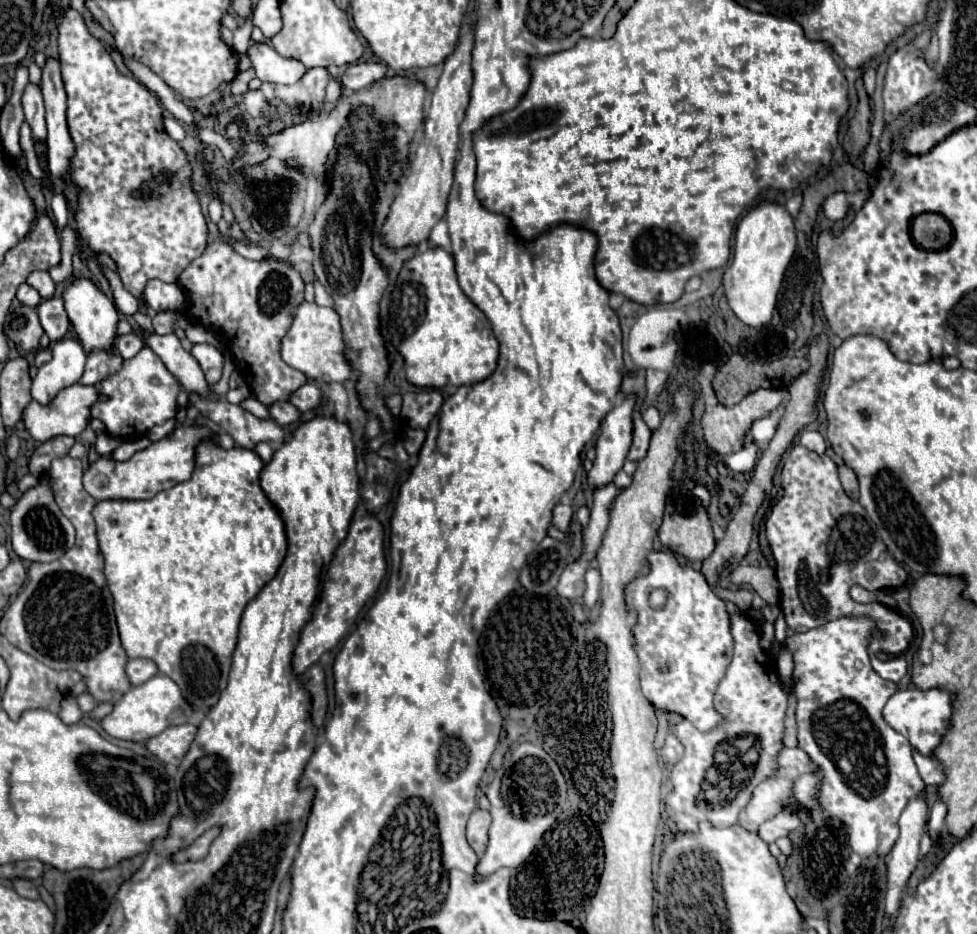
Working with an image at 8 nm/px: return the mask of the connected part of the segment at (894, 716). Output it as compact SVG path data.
M904 689L904 691L896 691L886 707L884 707L884 719L890 723L892 729L896 729L898 733L902 733L920 755L932 757L934 749L940 745L942 737L950 731L950 717L954 711L954 699L956 693L954 691L946 691L946 689Z

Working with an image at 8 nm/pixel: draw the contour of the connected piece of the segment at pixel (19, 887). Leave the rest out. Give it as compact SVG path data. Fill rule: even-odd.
M16 879L14 881L14 889L16 889L18 895L22 895L26 899L38 899L40 897L40 893L36 889L36 883L32 883L28 879Z

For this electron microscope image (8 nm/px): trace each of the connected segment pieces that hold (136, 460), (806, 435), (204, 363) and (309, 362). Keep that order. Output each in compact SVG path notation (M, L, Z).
M180 425L176 427L170 437L164 437L144 451L134 453L128 461L114 461L110 457L100 457L96 463L92 463L84 471L84 489L96 499L152 499L156 493L170 489L190 477L194 471L194 457L196 457L196 447L202 441L212 441L220 449L232 449L234 439L228 433L214 433L208 427L198 427L198 425Z
M804 431L802 437L800 437L800 443L806 449L816 451L816 453L824 453L826 451L826 441L824 441L824 437L818 431Z
M198 343L190 349L192 357L200 363L206 379L210 385L218 383L222 377L222 353L210 343Z
M302 303L298 307L292 327L282 339L282 359L290 367L320 383L344 383L354 371L346 359L346 341L342 335L340 315L334 309L320 307L316 303Z

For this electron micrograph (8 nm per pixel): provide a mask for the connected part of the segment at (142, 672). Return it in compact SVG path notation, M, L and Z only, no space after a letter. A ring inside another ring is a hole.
M130 659L126 665L126 673L132 685L142 685L144 681L148 681L158 673L158 667L150 659Z

